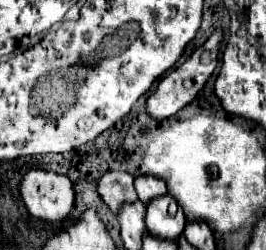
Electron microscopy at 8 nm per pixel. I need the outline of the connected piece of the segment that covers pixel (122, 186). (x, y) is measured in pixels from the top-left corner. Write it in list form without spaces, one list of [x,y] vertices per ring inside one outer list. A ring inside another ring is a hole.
[[[122,171],[106,173],[98,181],[98,193],[104,199],[104,203],[110,207],[110,211],[116,215],[124,203],[134,203],[138,199],[134,191],[134,177]]]

